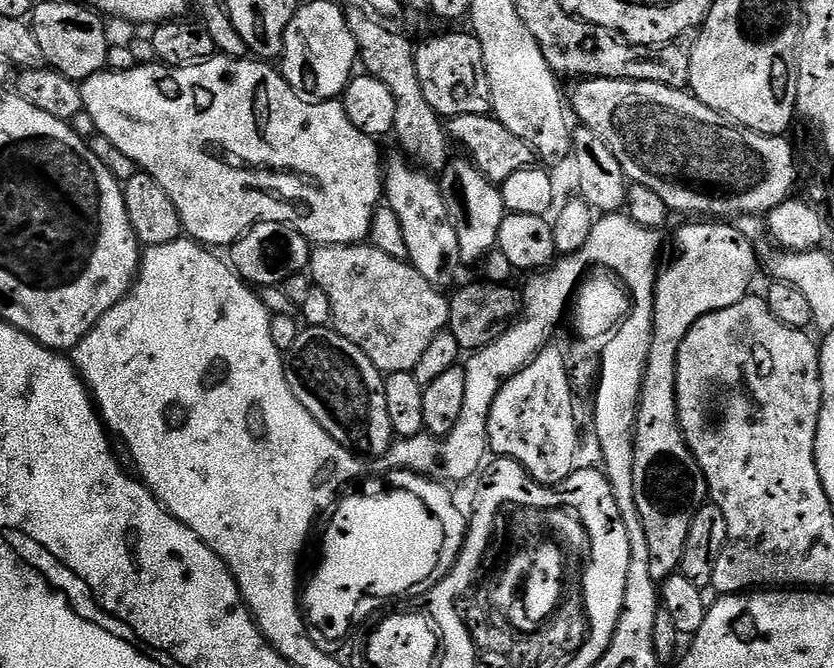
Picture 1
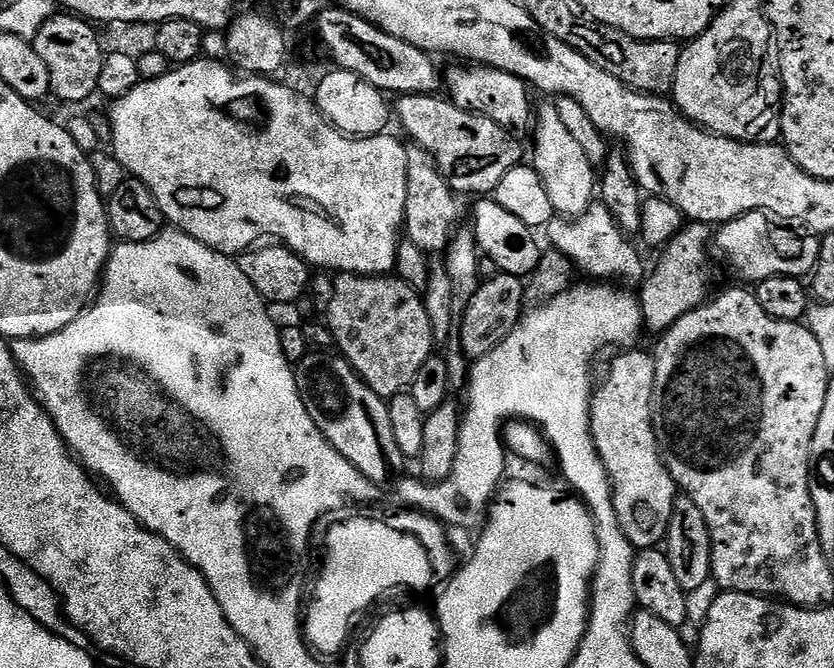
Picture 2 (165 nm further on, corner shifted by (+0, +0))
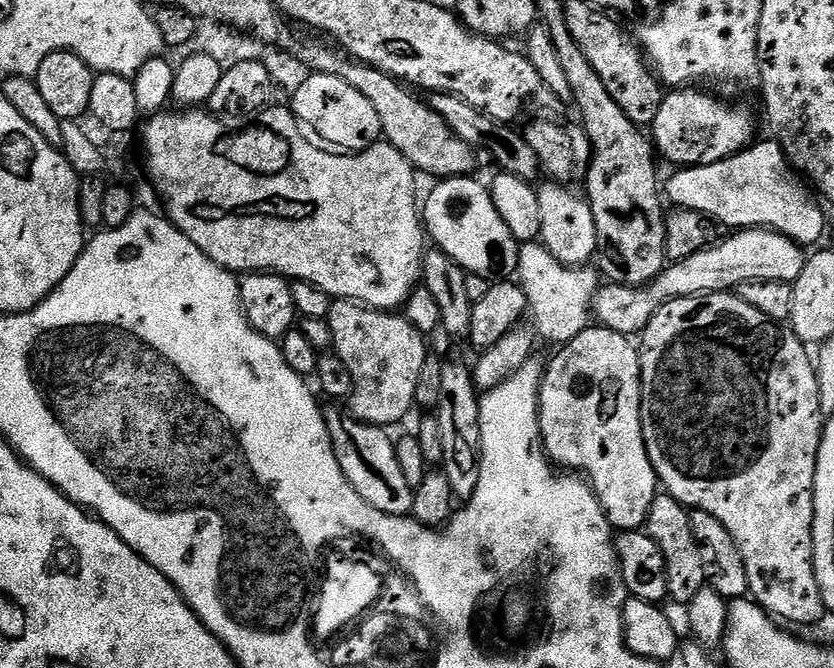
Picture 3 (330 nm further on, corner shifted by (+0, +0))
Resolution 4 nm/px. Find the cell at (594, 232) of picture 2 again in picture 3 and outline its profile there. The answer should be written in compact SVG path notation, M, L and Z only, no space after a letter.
M525 241L521 245L516 278L525 292L537 335L543 341L546 339L562 346L591 325L594 298L602 280L597 269L590 269L558 262L542 242Z

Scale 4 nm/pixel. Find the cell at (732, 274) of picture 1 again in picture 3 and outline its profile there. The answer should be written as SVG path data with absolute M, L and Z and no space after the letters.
M589 326L558 352L546 364L544 378L540 382L540 438L543 451L553 465L583 473L613 529L643 529L648 523L650 506L658 494L658 481L642 434L640 354L637 345L629 337L612 329Z

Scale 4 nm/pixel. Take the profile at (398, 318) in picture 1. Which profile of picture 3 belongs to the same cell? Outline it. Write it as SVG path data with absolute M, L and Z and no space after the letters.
M333 299L327 322L332 335L332 348L336 356L346 362L346 370L350 370L352 415L368 424L389 426L398 423L416 404L418 374L422 374L422 362L426 362L430 354L430 348L424 345L425 337L399 311L370 308L359 300Z

